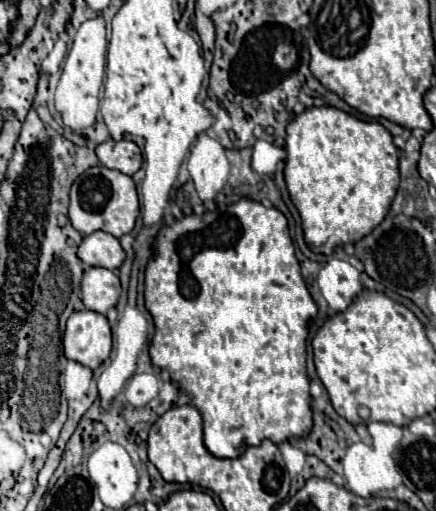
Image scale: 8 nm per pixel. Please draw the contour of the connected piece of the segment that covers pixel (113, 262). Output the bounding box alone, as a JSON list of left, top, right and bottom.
[77,232,125,270]

